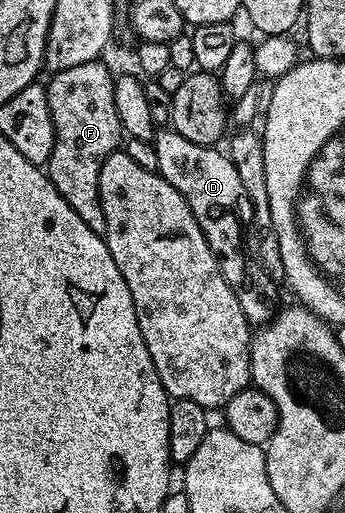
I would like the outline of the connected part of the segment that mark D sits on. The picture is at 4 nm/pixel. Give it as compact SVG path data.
M173 131L159 132L152 144L158 156L158 172L165 181L172 183L172 187L176 187L176 191L180 191L180 195L184 195L196 223L206 237L208 247L218 258L218 269L228 287L232 287L232 295L236 295L247 321L254 327L265 326L276 313L274 285L268 274L262 273L259 277L254 274L250 257L246 254L246 240L250 233L242 222L242 216L248 209L245 204L238 205L238 201L242 203L247 198L237 167L218 147L197 145Z

